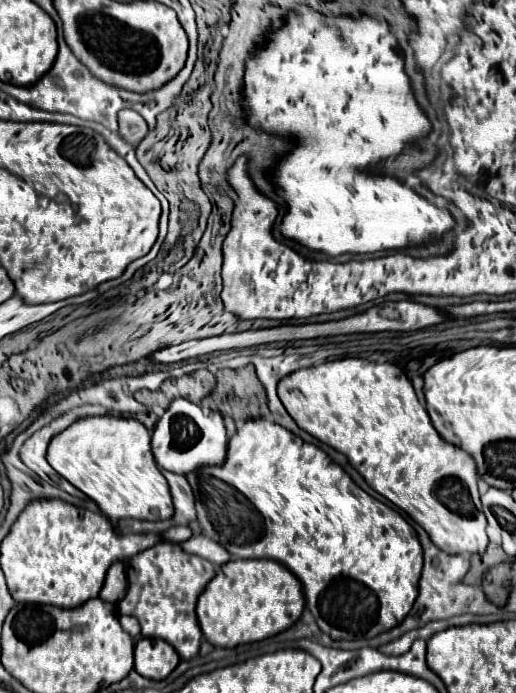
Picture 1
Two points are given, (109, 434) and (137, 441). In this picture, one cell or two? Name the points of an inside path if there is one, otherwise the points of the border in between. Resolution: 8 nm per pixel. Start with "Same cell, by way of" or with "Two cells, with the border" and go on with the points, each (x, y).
Same cell, by way of (121, 439)

